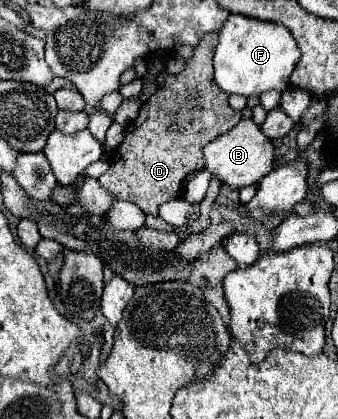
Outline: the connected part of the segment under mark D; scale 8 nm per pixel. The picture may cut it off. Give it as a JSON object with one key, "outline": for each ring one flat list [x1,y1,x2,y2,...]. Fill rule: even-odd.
{"outline":[[217,32,203,36,199,46,195,48,193,58,187,62,187,68,177,76,167,76,165,86,147,100,139,116,125,128,125,140,115,149,114,157,117,159,111,162,111,168,98,179,99,184,117,199,136,203,143,210,143,214,158,216,161,204,175,200,181,192,187,174,205,168,203,148,211,140,219,138,223,132,235,128,235,124,239,124,241,120,241,112,231,110,231,106,227,104,229,96,213,84,215,44,217,44]]}

